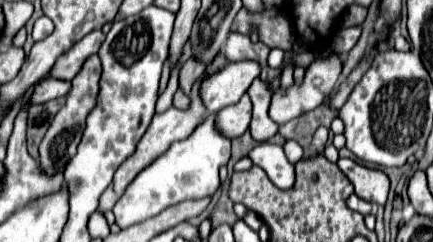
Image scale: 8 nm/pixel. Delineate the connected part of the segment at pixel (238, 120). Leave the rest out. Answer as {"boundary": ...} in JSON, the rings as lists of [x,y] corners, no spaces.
{"boundary":[[[244,94],[238,104],[226,106],[216,114],[216,126],[222,136],[238,138],[248,130],[250,118],[252,118],[252,104],[250,98]]]}

